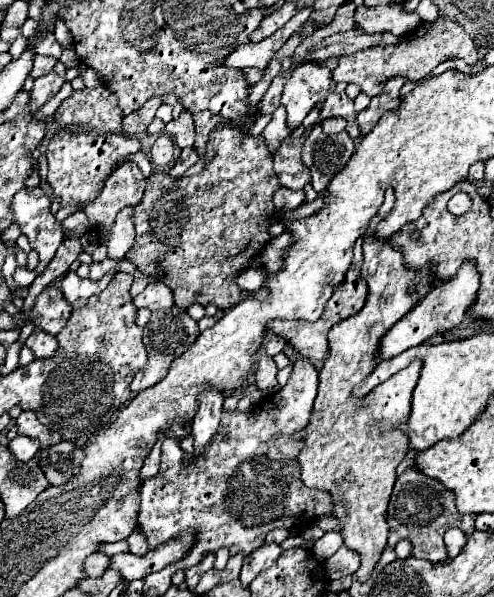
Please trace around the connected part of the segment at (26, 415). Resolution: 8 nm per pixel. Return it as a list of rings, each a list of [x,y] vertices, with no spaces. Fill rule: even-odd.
[[[22,412],[16,418],[16,426],[18,426],[18,434],[38,438],[42,450],[50,446],[50,430],[44,424],[38,422],[38,418],[34,416],[34,412]]]

